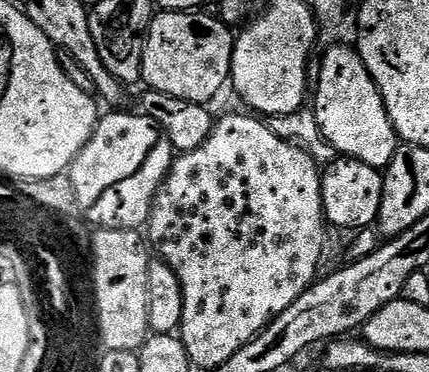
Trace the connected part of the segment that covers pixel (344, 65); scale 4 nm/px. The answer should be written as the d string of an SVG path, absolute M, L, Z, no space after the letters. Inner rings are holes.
M352 45L331 46L324 53L321 71L315 74L315 113L321 137L338 150L338 155L354 158L368 166L388 166L399 148L399 139L387 116L383 96L367 72L361 55Z

